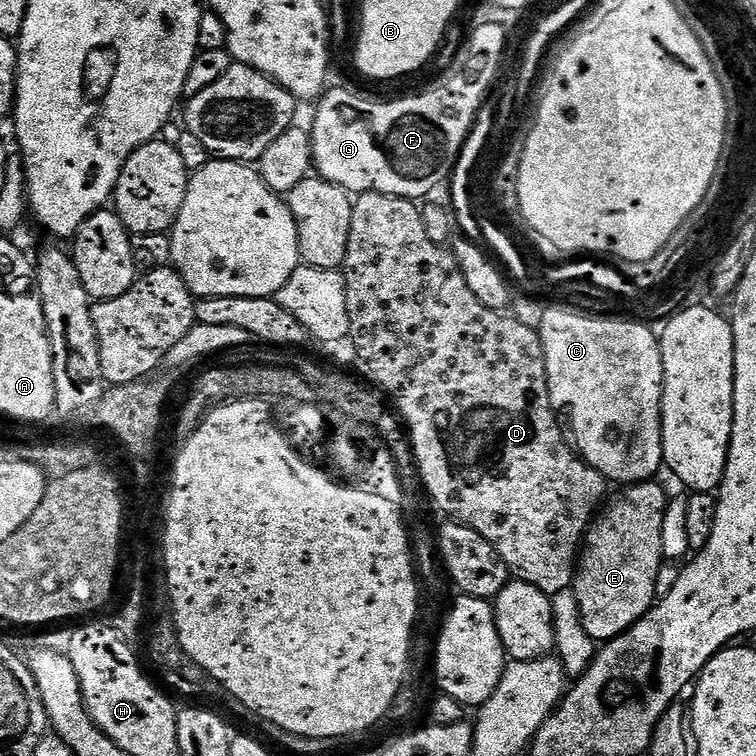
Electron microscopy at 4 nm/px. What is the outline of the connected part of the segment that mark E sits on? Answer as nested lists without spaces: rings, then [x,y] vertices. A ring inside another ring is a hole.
[[[641,482],[625,487],[624,493],[599,513],[598,519],[586,533],[582,555],[574,573],[574,589],[578,606],[581,608],[582,626],[595,642],[607,642],[616,636],[624,635],[632,625],[637,624],[646,615],[657,599],[656,579],[663,557],[662,522],[670,496],[669,493],[664,493],[662,485],[656,483]]]

